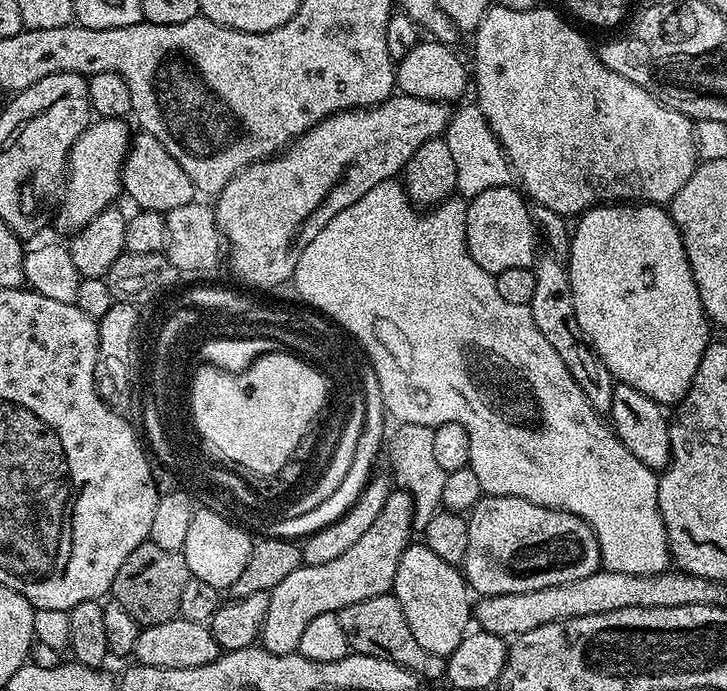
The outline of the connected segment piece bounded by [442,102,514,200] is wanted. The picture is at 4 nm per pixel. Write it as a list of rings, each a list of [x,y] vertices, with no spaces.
[[[475,103],[468,104],[458,111],[456,109],[453,111],[442,139],[453,155],[457,193],[469,200],[485,190],[509,185],[513,181],[514,173],[504,149],[490,130],[480,108]]]

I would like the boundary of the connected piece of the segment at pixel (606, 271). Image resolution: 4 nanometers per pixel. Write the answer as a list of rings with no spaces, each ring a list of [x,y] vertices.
[[[643,202],[598,204],[594,208],[587,208],[586,211],[580,213],[575,224],[571,229],[572,245],[570,246],[569,260],[566,267],[568,269],[568,281],[572,287],[572,297],[574,298],[574,314],[578,314],[578,326],[582,330],[582,334],[588,339],[592,349],[599,354],[606,370],[610,370],[613,381],[626,386],[634,386],[634,390],[646,394],[646,398],[650,398],[654,403],[661,406],[679,404],[680,399],[690,390],[690,386],[694,382],[694,374],[698,370],[698,362],[702,362],[702,354],[708,349],[710,321],[704,314],[702,298],[698,294],[698,286],[694,282],[692,267],[686,258],[686,250],[682,246],[680,231],[672,220],[669,209],[659,204],[646,204]]]

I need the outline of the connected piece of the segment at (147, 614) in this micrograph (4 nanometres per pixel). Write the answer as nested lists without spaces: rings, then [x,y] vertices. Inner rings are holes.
[[[145,542],[138,545],[134,554],[122,562],[112,583],[111,599],[145,628],[158,622],[170,622],[180,615],[182,589],[186,587],[190,573],[183,552],[162,550],[162,546]]]

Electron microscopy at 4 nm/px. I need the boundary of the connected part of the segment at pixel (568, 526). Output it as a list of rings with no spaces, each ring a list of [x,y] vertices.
[[[513,496],[480,497],[467,513],[470,543],[466,546],[466,558],[462,565],[464,579],[469,589],[480,596],[494,594],[522,594],[530,590],[542,590],[546,586],[558,586],[562,582],[574,582],[601,571],[602,545],[594,530],[582,518],[558,508],[538,506],[526,498]]]

